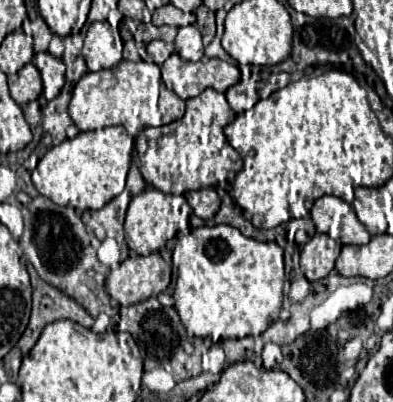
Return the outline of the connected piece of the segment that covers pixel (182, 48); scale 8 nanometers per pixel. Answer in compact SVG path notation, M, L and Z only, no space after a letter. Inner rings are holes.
M195 26L179 28L179 34L175 38L175 52L187 62L197 62L197 60L203 58L201 34Z

